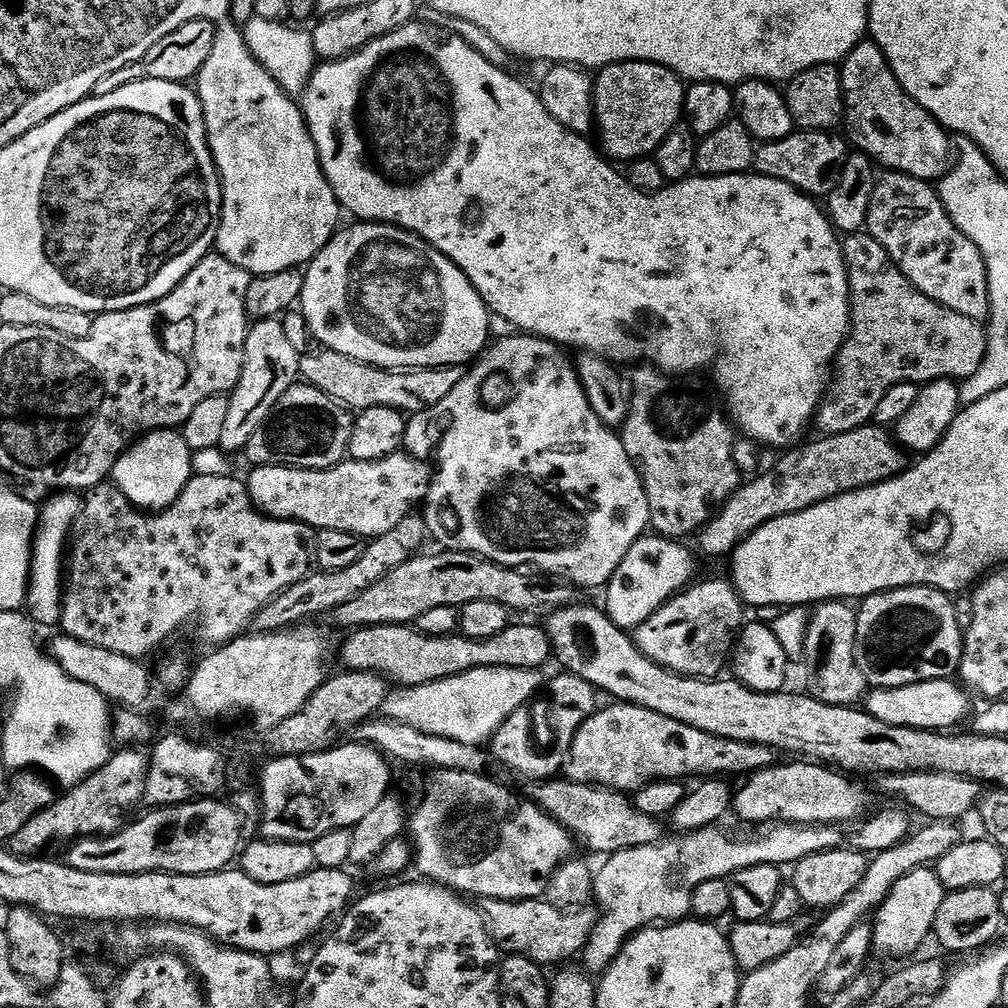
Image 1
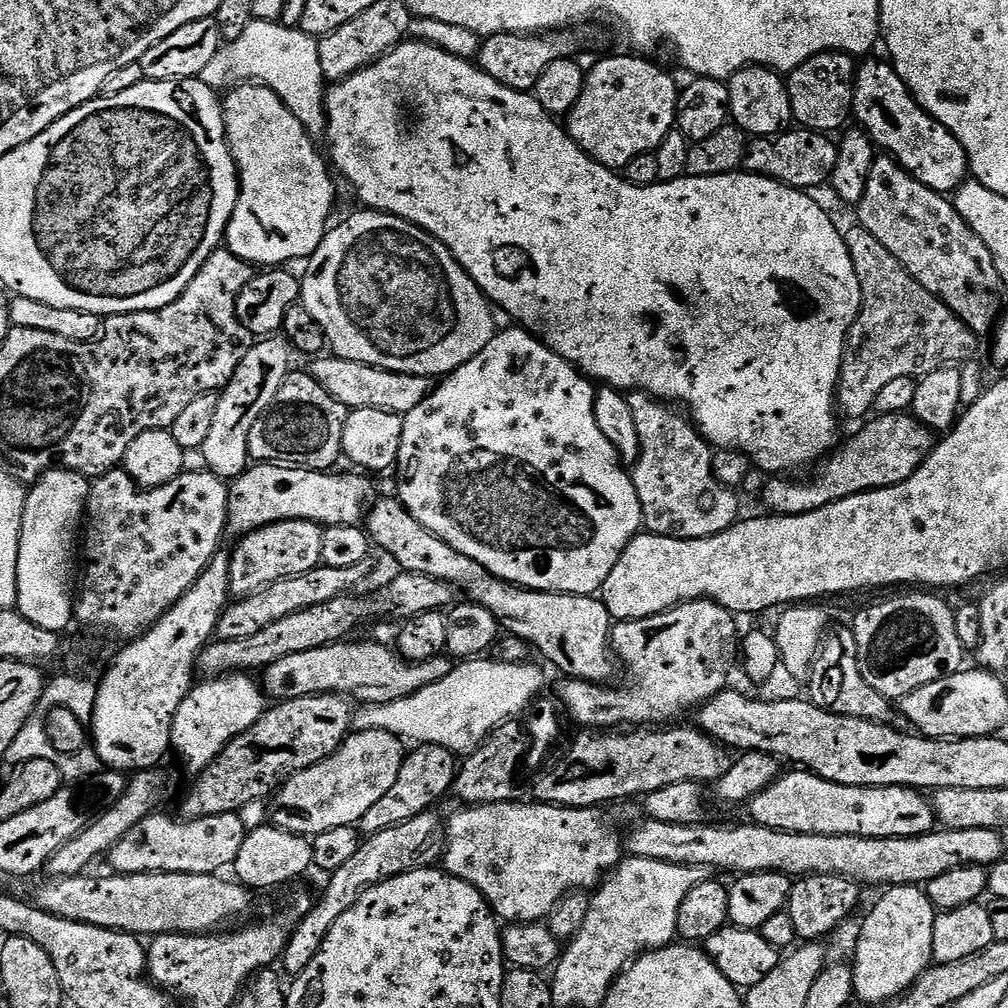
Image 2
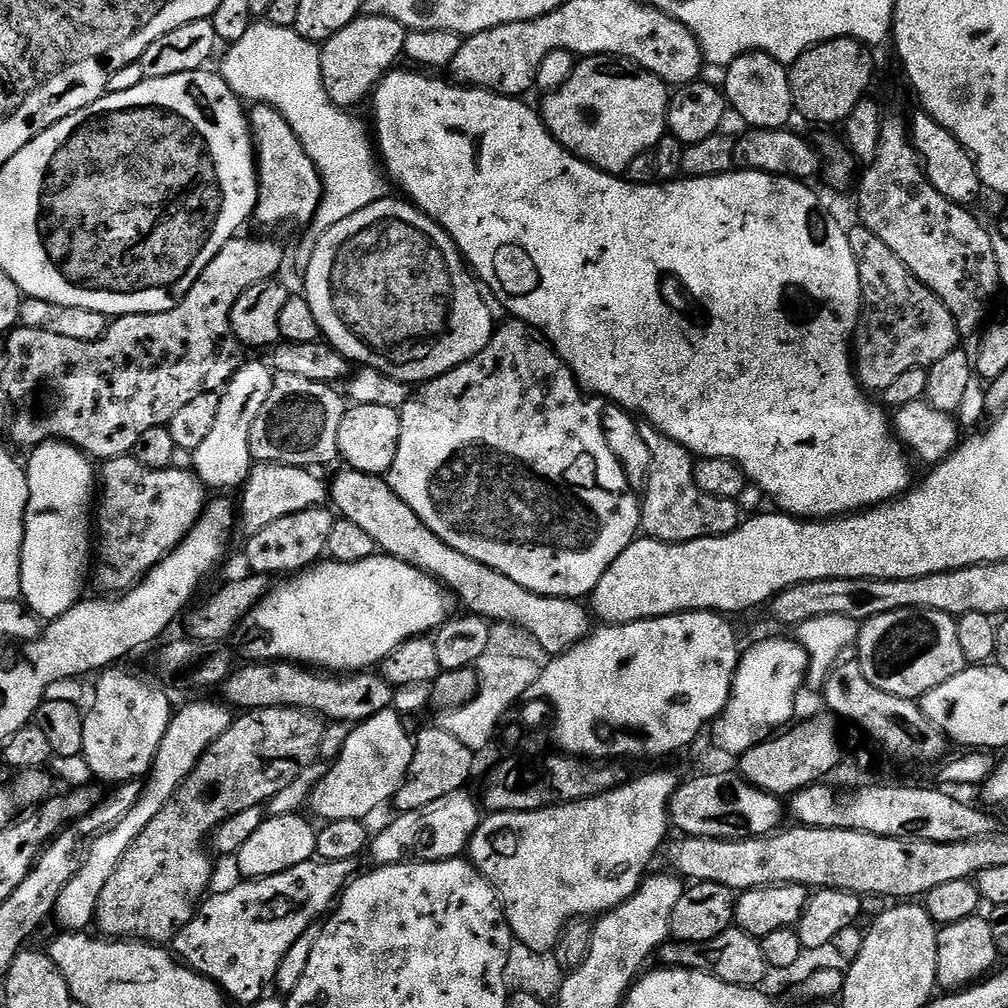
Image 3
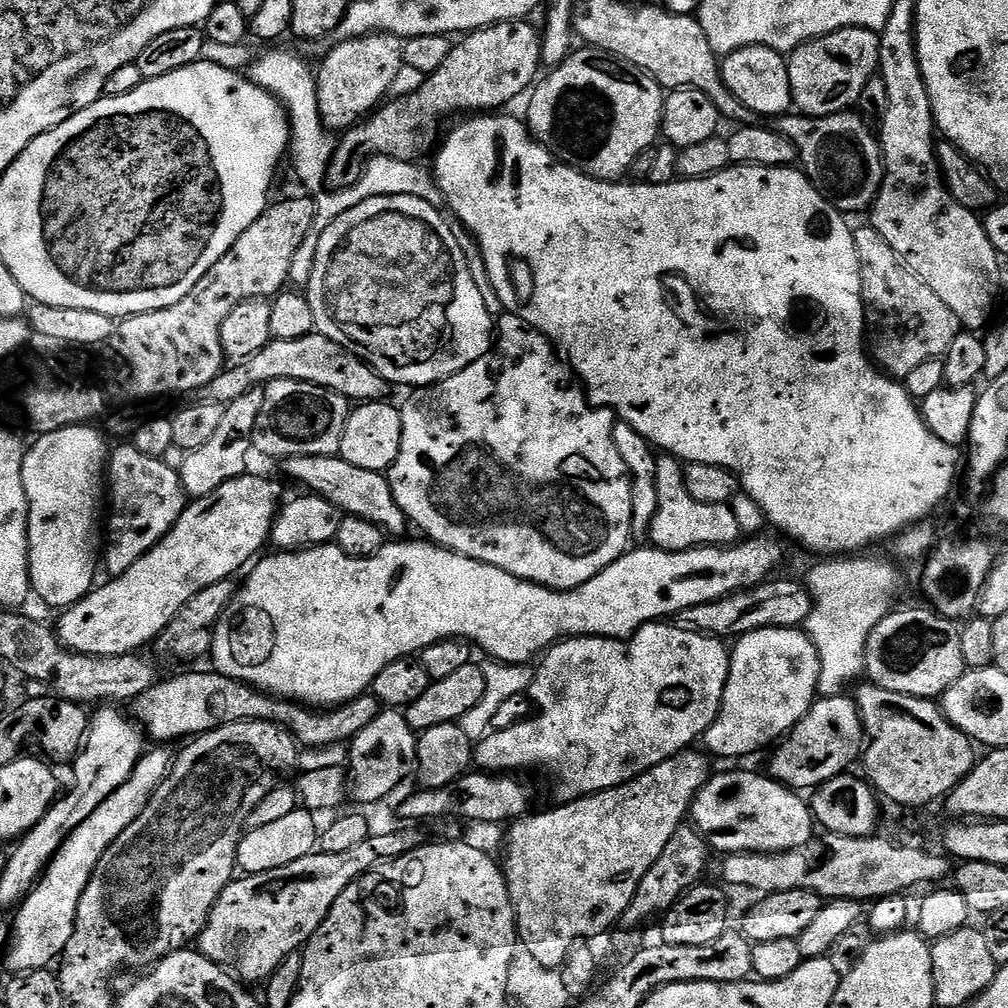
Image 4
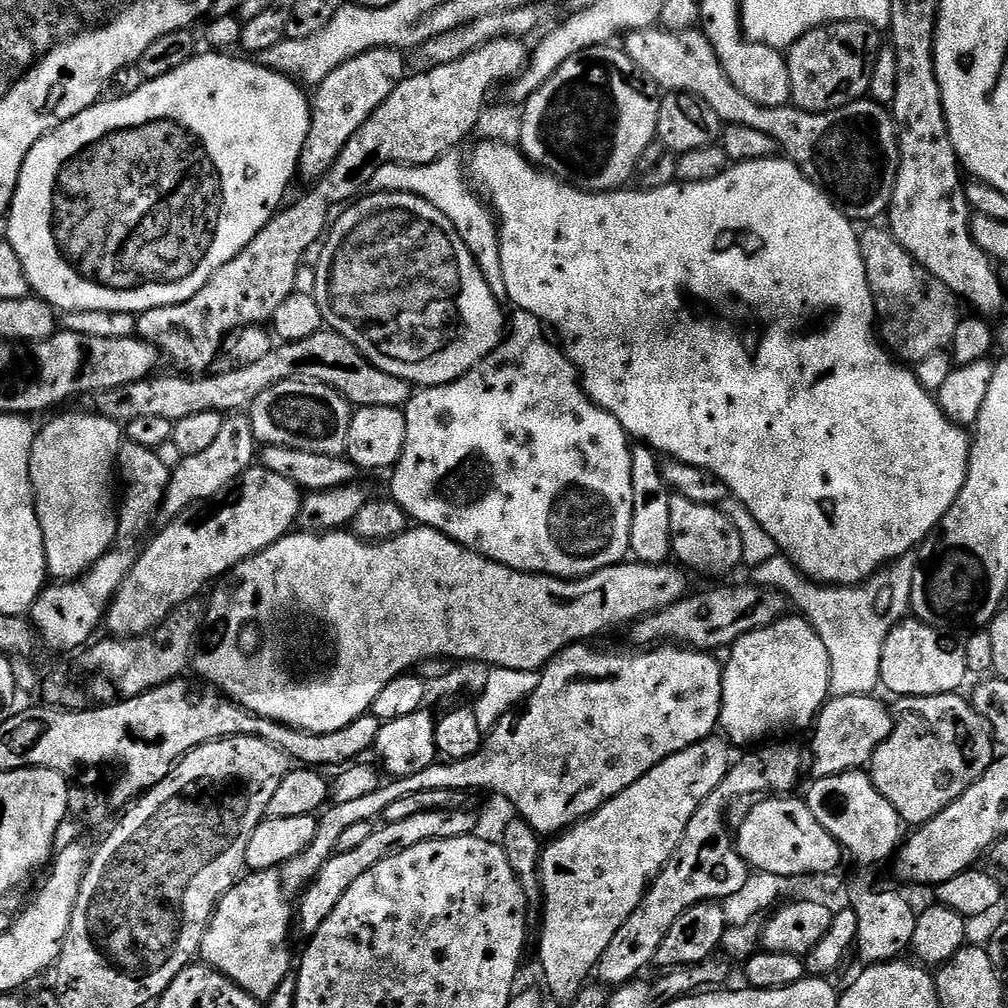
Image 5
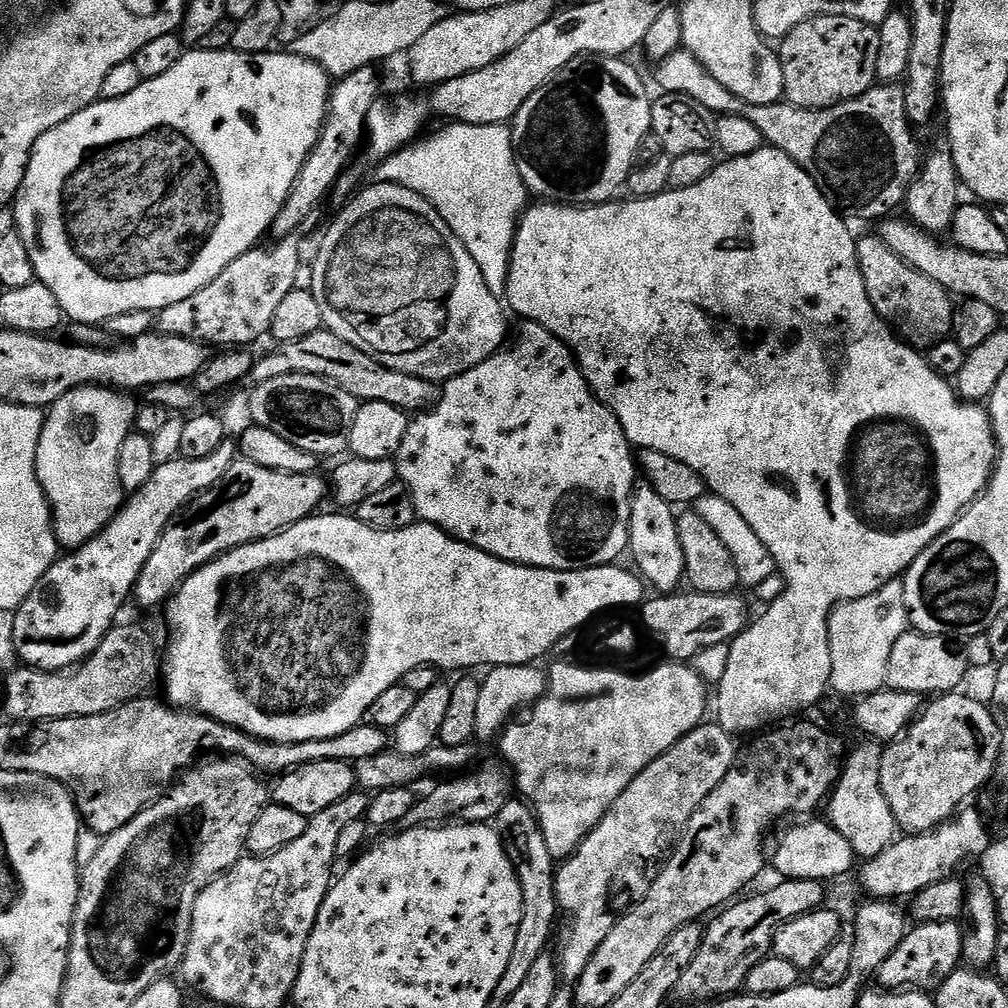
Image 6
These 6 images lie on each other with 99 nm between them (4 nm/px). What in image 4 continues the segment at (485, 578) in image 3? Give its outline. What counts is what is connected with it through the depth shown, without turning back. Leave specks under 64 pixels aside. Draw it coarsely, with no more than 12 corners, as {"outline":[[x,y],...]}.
{"outline":[[340,455],[286,456],[290,479],[347,515],[403,537],[385,473]]}

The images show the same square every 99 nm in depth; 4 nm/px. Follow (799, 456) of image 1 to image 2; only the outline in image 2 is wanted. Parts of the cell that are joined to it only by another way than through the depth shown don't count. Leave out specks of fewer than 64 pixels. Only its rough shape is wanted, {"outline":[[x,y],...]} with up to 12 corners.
{"outline":[[908,412],[876,414],[809,480],[769,479],[765,509],[797,516],[901,484],[938,443]]}

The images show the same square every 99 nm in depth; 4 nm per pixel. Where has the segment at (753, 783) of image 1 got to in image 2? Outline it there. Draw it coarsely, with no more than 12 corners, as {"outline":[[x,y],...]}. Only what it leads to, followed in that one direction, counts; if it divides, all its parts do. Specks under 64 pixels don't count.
{"outline":[[788,770],[746,805],[802,834],[910,838],[938,821],[914,788]]}

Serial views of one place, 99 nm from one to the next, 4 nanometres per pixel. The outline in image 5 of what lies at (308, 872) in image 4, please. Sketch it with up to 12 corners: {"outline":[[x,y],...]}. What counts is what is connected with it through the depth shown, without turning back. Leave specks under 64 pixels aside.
{"outline":[[423,812],[373,827],[330,857],[299,897],[317,932],[366,870],[422,842],[473,835],[475,814]]}

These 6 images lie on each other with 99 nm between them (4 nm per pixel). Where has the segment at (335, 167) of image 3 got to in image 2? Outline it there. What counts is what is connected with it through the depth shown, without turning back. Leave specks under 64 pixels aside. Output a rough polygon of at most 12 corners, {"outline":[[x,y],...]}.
{"outline":[[252,19],[210,58],[217,90],[244,82],[286,102],[311,136],[328,126],[318,40]]}

